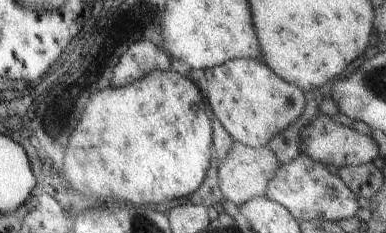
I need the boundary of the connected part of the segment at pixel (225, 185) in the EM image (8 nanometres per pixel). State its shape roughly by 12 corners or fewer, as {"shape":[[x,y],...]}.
{"shape":[[232,142],[217,184],[236,206],[265,193],[278,167],[268,146]]}

